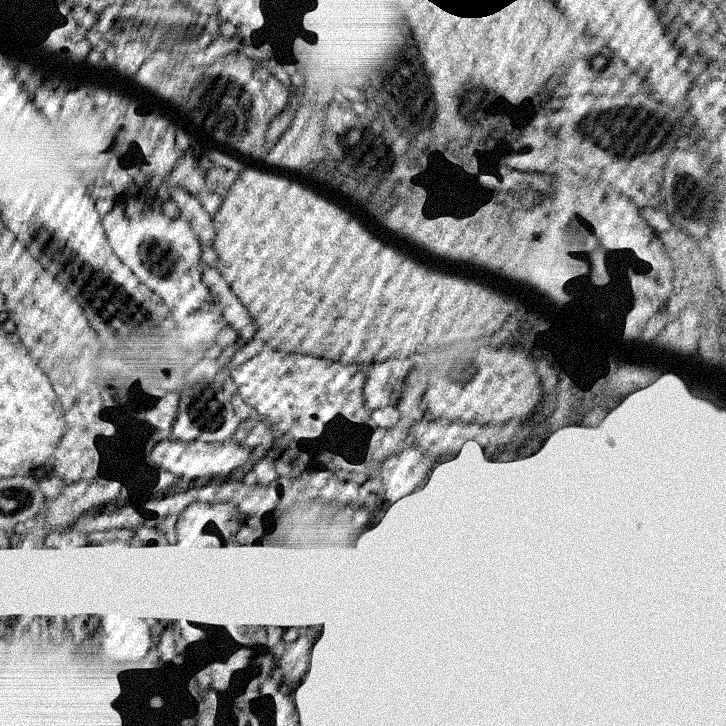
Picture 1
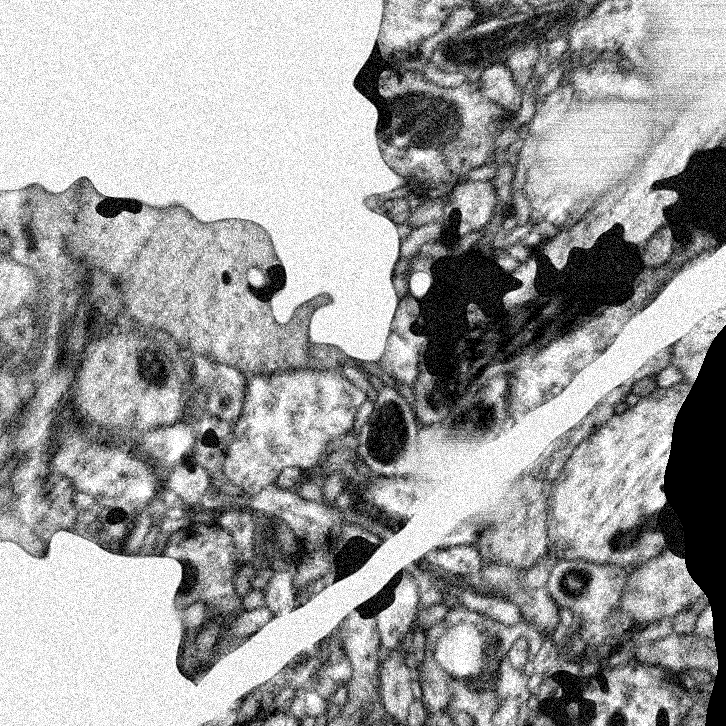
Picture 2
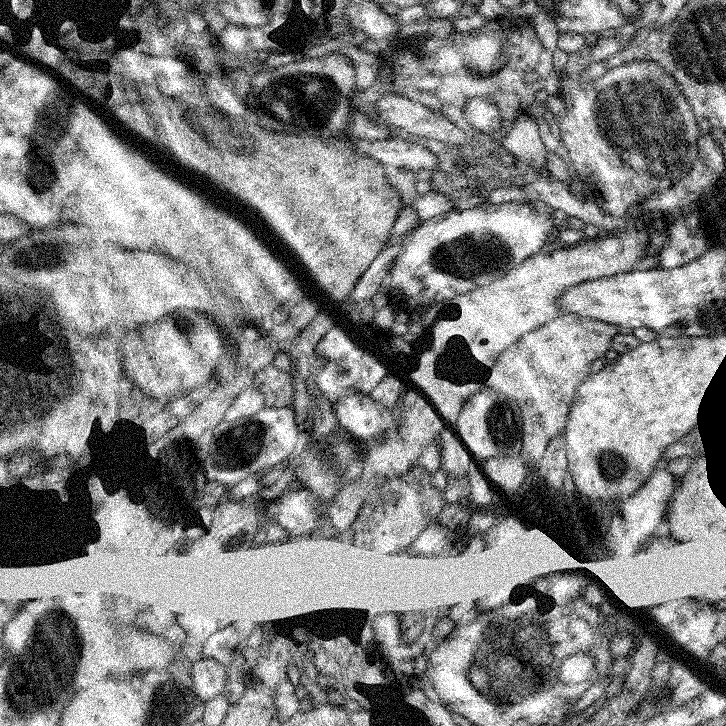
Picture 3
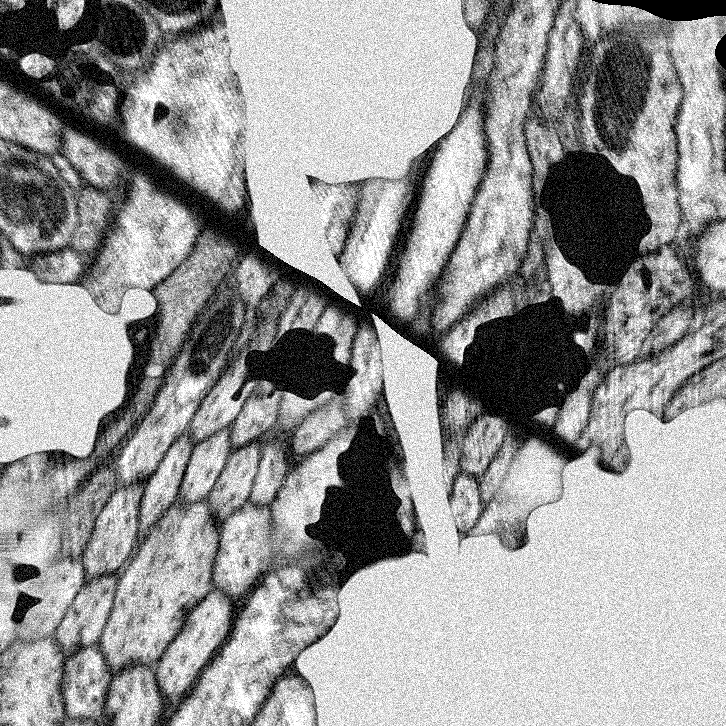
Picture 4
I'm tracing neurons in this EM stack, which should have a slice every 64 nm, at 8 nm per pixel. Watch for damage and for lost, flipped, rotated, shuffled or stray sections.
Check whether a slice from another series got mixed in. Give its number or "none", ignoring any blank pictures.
4

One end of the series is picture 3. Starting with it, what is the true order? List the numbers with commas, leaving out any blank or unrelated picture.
3, 1, 2

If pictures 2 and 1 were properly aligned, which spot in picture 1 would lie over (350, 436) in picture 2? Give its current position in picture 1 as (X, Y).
(245, 411)

